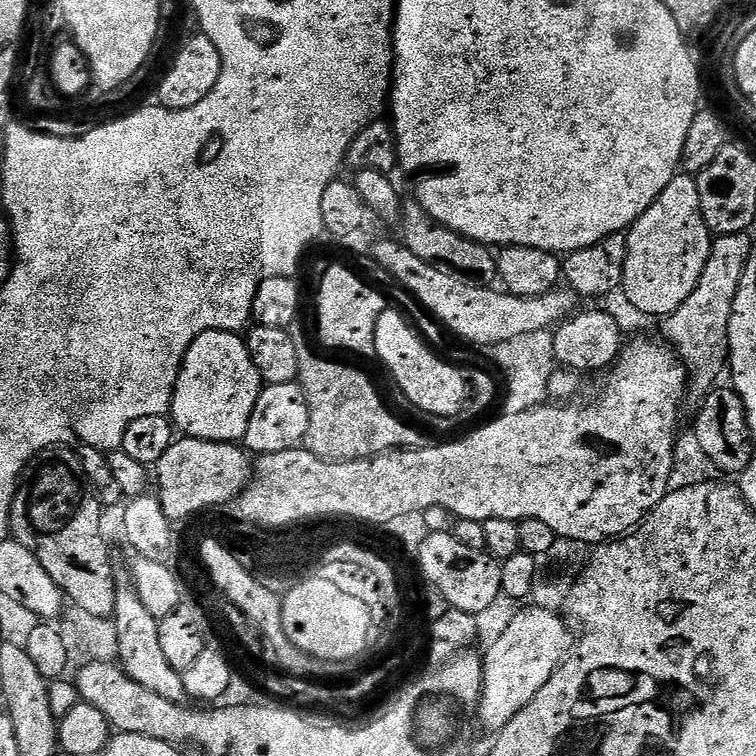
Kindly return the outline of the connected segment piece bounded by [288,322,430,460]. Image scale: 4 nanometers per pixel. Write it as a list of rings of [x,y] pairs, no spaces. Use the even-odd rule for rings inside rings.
[[[293,324],[288,333],[296,343],[300,363],[298,383],[306,394],[310,410],[308,437],[304,440],[303,447],[324,460],[367,460],[379,456],[381,452],[429,447],[430,440],[418,429],[403,424],[384,405],[384,400],[376,393],[375,386],[358,369],[315,356],[308,345],[308,336],[304,333],[302,324]]]

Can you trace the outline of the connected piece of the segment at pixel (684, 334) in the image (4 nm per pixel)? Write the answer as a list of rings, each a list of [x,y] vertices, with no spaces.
[[[748,232],[716,236],[712,242],[712,253],[706,262],[706,270],[702,270],[702,278],[698,278],[698,286],[694,286],[694,294],[690,294],[690,298],[686,298],[686,302],[682,302],[682,306],[678,306],[678,310],[674,310],[663,321],[663,339],[671,345],[680,363],[684,365],[691,387],[696,387],[700,394],[707,393],[713,387],[712,379],[719,374],[720,364],[722,368],[726,360],[734,298],[742,282],[744,267],[748,264],[748,256],[754,251],[750,237]]]

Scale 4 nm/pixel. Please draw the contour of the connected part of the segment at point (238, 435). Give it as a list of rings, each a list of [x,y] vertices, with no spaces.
[[[226,330],[204,332],[194,338],[190,350],[186,350],[186,358],[176,379],[176,392],[172,396],[170,419],[185,437],[194,440],[213,440],[223,444],[243,441],[261,387],[258,366],[254,366],[241,333]]]

